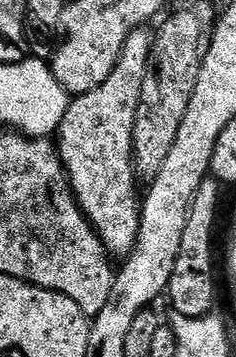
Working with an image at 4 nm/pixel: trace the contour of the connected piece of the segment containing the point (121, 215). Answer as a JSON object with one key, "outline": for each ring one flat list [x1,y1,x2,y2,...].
{"outline":[[145,28,133,29,108,79,100,87,77,94,63,115,56,132,58,158,70,178,70,190,98,233,107,254,125,259,134,250,140,216,139,182,134,175,134,111,142,90,142,70,150,54,151,38]]}

